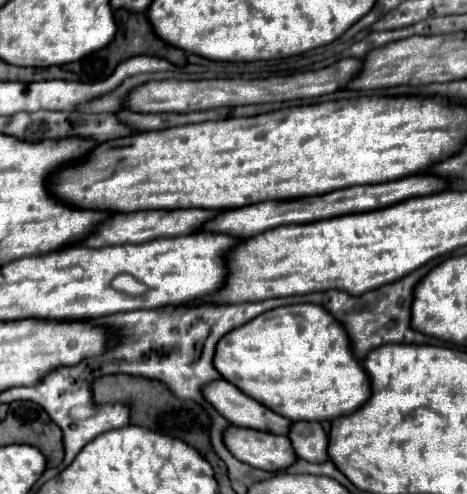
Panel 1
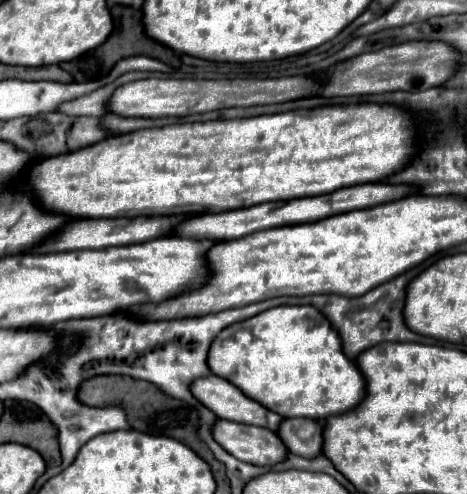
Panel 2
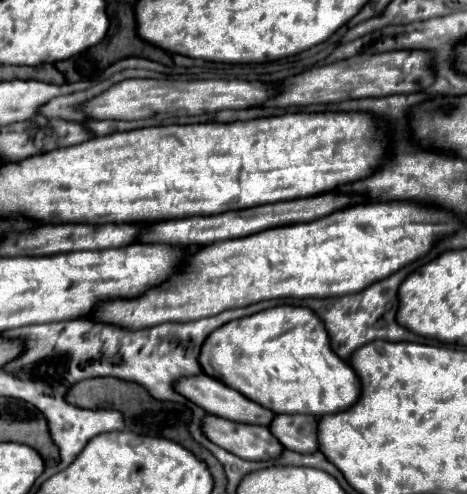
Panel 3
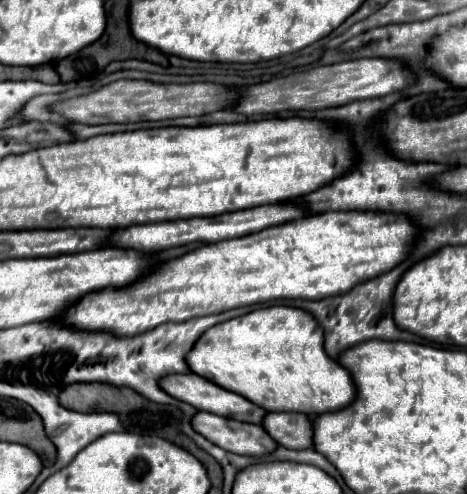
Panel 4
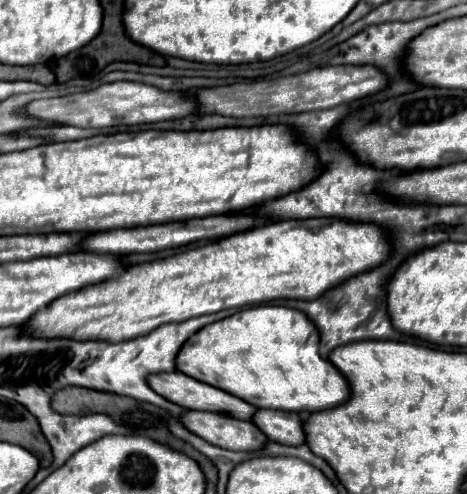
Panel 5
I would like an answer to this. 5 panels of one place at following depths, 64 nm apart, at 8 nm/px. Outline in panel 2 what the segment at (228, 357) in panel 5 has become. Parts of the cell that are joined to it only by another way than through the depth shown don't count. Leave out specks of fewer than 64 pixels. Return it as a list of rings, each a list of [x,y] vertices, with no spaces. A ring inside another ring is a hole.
[[[278,306],[224,328],[210,344],[206,362],[212,374],[228,380],[246,396],[282,418],[304,416],[324,420],[332,414],[344,414],[360,404],[366,392],[364,378],[356,364],[340,354],[340,338],[336,336],[336,330],[312,306]]]

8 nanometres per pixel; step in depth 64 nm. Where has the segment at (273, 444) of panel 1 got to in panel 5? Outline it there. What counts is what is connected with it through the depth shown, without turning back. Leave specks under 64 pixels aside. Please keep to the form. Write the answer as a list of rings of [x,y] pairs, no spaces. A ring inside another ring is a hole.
[[[186,410],[178,416],[178,420],[188,428],[192,434],[204,438],[206,442],[232,448],[232,450],[258,450],[266,444],[266,436],[246,420],[238,420],[232,416],[216,414],[216,412],[200,412],[200,410]]]

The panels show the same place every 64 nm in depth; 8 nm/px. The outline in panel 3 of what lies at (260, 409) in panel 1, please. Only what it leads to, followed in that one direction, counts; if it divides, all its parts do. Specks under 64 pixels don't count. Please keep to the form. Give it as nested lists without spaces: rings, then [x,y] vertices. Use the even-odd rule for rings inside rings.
[[[206,374],[178,378],[174,382],[174,390],[204,408],[208,414],[234,422],[268,426],[274,418],[274,412],[268,412],[268,408],[248,400],[240,392],[224,386],[220,380],[210,378]]]

